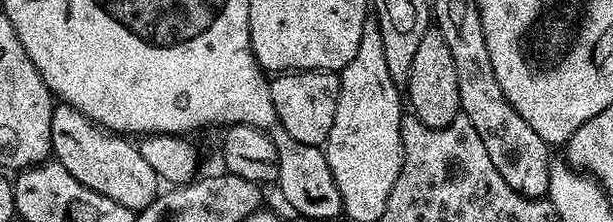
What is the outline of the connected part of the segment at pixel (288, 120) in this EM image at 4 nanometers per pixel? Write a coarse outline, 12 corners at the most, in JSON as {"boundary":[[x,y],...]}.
{"boundary":[[287,71],[270,81],[279,126],[325,146],[342,78]]}

